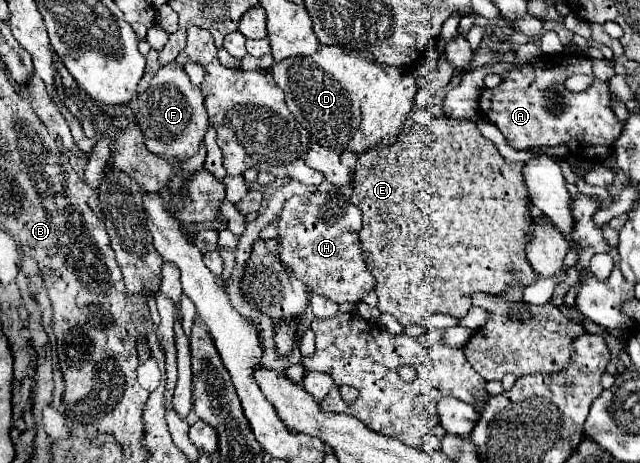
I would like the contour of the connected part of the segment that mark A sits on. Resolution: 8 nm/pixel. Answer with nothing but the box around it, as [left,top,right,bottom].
[479,52,623,160]

